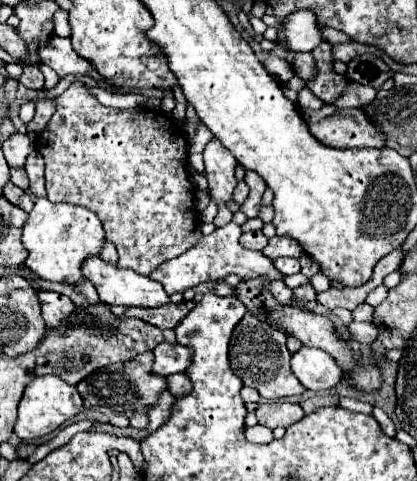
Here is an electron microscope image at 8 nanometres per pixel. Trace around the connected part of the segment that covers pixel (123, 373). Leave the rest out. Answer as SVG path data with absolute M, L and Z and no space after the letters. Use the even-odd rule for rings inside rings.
M148 351L148 353L136 355L132 361L108 365L100 371L90 373L86 379L82 379L76 385L76 389L86 405L102 405L102 407L110 407L110 409L118 407L120 411L148 409L150 405L156 403L156 395L166 389L166 379L150 373L152 361L154 361L154 355L152 355L152 351Z

